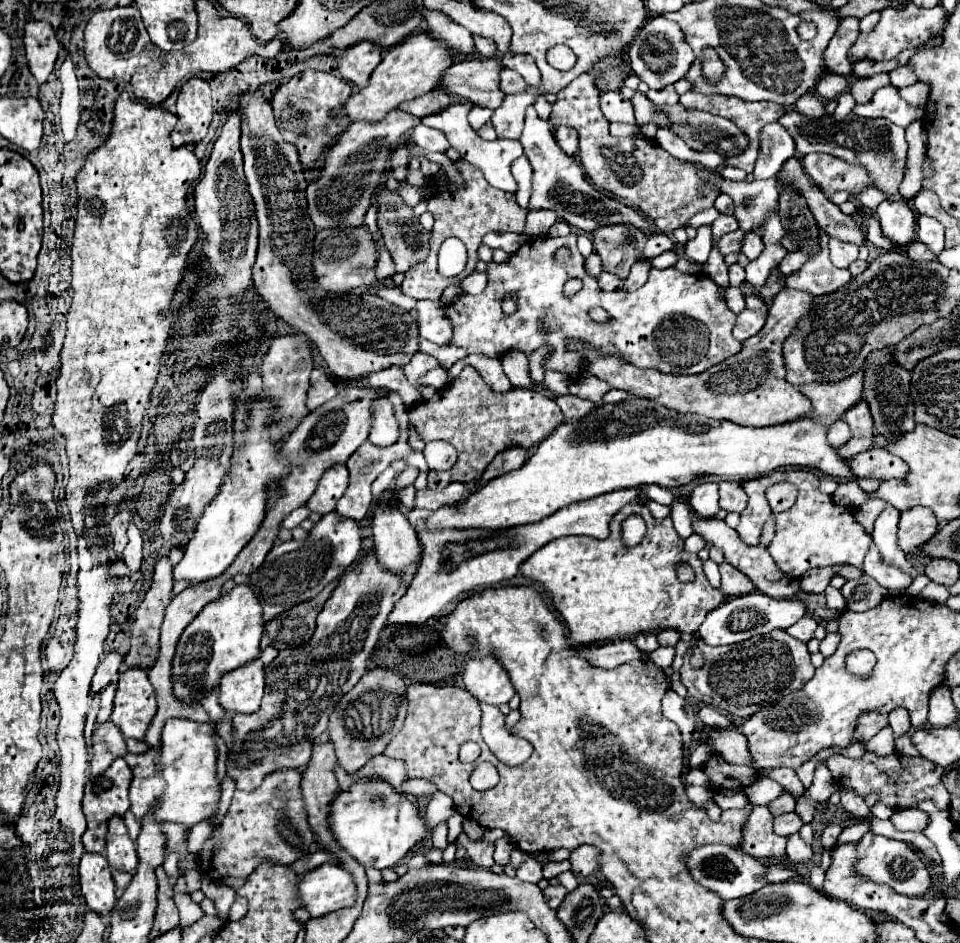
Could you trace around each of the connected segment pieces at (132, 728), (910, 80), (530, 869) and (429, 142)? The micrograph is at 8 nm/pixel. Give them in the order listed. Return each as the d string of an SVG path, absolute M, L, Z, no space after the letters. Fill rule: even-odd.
M128 668L120 674L114 698L112 720L126 738L142 740L156 714L154 688L146 678L146 670Z
M898 66L896 70L890 72L890 78L892 78L892 86L894 88L904 88L904 86L910 86L910 84L916 84L916 74L910 72L912 68L910 66Z
M528 856L528 860L516 870L516 876L518 876L518 880L522 880L522 882L532 882L532 884L536 884L536 880L542 878L542 866L534 860L534 856Z
M418 124L412 132L412 140L416 146L420 148L426 148L430 152L446 152L450 146L446 142L446 136L440 132L440 130L434 130L434 128L428 128L424 124Z

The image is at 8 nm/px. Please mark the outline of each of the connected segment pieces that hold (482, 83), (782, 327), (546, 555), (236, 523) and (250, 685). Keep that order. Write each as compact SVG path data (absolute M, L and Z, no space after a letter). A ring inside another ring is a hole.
M466 58L442 74L438 88L470 100L474 106L496 110L504 98L500 90L500 70L498 58Z
M782 288L780 294L772 300L762 330L742 342L742 350L738 354L714 364L702 374L674 376L662 374L660 370L642 370L616 356L598 356L594 350L588 350L580 342L572 342L570 348L586 350L590 358L586 370L596 378L606 380L612 388L624 390L640 398L650 398L678 412L696 412L714 420L730 420L740 426L774 426L782 422L792 422L792 418L806 418L806 414L810 414L810 400L786 382L786 370L782 360L782 344L790 330L796 326L798 318L810 310L810 304L812 294Z
M630 504L614 514L610 536L604 540L568 536L548 542L522 562L520 572L550 592L576 644L594 644L668 628L692 634L700 628L706 614L724 600L722 592L706 580L702 560L696 554L684 552L684 540L676 534L672 520L656 520L644 504ZM630 514L640 514L648 524L644 540L634 548L626 548L620 538L620 524ZM678 562L692 564L696 572L694 582L684 584L676 578L674 568Z
M266 398L254 400L246 404L246 400L238 402L236 420L234 420L234 456L230 462L230 472L224 478L220 494L206 506L204 514L198 520L192 540L184 548L184 558L174 566L172 578L174 582L188 582L190 586L198 582L212 580L220 576L238 556L238 552L248 544L248 540L256 534L266 506L266 484L270 478L280 478L286 474L288 462L276 460L280 446L272 444L264 426L270 420L270 404Z
M260 658L224 674L220 682L220 704L232 714L252 714L260 708L264 694L264 664Z

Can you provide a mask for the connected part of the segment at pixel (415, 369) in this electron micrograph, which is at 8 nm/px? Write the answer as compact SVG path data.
M416 352L416 354L412 356L412 360L410 360L402 370L404 370L404 376L408 378L408 382L410 382L418 392L422 392L424 386L418 382L418 378L422 378L428 370L432 370L432 368L436 368L436 366L440 366L440 362L438 362L434 356L424 354L424 352Z

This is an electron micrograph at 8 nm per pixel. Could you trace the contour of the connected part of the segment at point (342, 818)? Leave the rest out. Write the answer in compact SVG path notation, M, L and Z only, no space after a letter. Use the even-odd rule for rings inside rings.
M352 778L350 790L338 790L328 808L328 826L338 846L364 868L398 866L416 842L430 836L430 828L408 796L378 778Z

